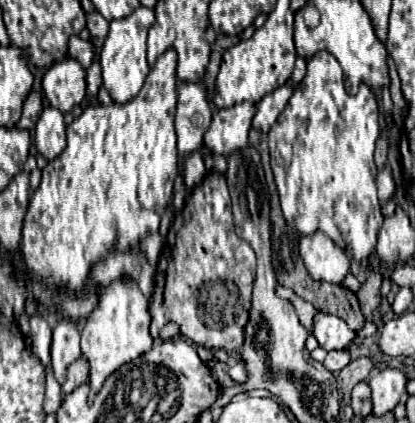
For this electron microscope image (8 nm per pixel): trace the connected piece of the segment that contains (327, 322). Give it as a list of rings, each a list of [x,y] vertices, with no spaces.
[[[317,312],[313,336],[317,338],[321,348],[331,352],[331,350],[347,350],[351,340],[355,338],[355,332],[341,318]]]

